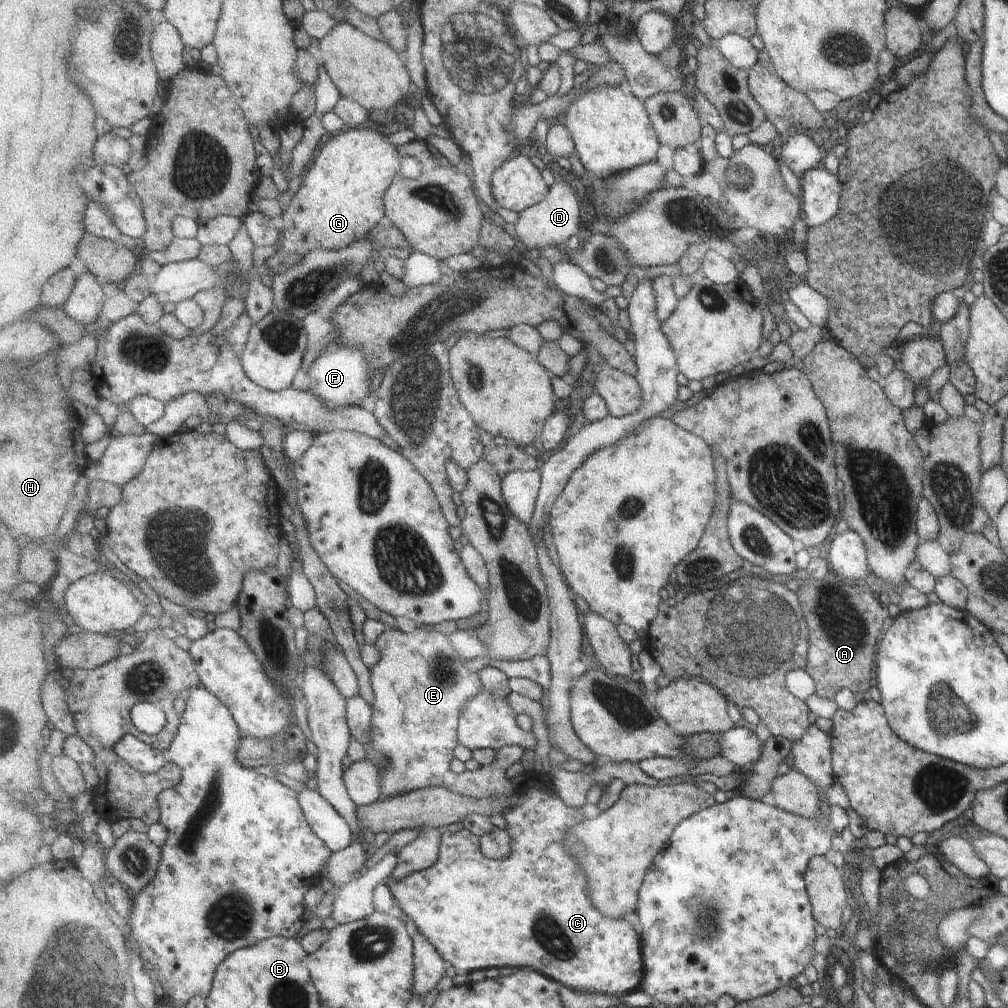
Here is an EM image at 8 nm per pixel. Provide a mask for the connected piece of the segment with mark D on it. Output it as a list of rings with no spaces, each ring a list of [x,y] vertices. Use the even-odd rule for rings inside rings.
[[[565,182],[553,184],[550,193],[543,202],[527,208],[519,214],[514,230],[522,244],[529,248],[543,250],[547,247],[564,245],[571,236],[583,234],[581,230],[581,204],[575,196],[575,190]]]

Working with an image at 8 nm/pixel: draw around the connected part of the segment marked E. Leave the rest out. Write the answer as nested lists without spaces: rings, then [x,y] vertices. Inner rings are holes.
[[[385,628],[379,635],[376,642],[376,647],[380,652],[380,661],[374,667],[370,668],[371,682],[375,693],[374,718],[372,722],[372,733],[370,734],[370,741],[365,745],[365,758],[371,759],[379,768],[382,780],[383,797],[389,798],[391,796],[403,795],[414,790],[429,788],[430,786],[443,786],[445,776],[451,768],[451,760],[455,758],[455,748],[459,746],[460,740],[458,737],[458,726],[462,718],[462,710],[466,704],[474,698],[476,694],[482,691],[484,684],[478,671],[471,672],[467,670],[467,659],[463,658],[458,650],[452,645],[450,638],[443,633],[436,631],[426,631],[425,629],[416,628],[414,631],[407,633],[400,629]]]

